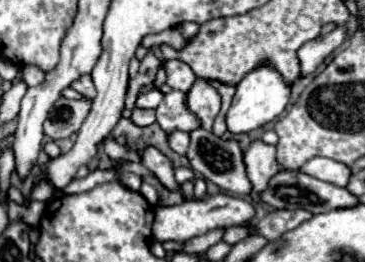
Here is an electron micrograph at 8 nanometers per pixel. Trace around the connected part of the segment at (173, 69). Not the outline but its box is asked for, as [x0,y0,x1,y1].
[165,59,197,89]

